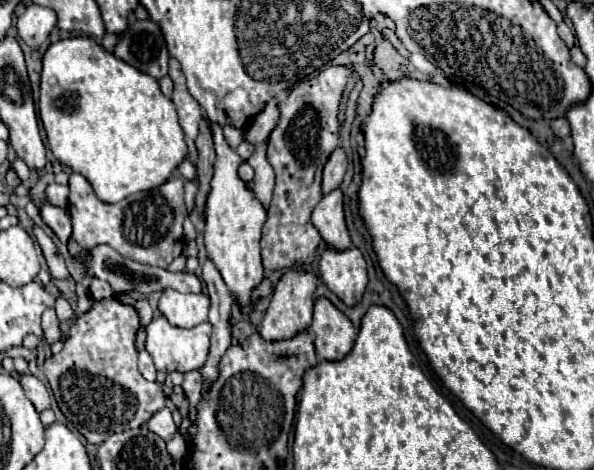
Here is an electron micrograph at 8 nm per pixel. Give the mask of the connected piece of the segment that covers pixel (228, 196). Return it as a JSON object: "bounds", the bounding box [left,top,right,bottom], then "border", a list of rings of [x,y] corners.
{"bounds":[205,121,267,305],"border":[[[209,121],[209,129],[213,133],[217,159],[213,165],[211,189],[205,203],[205,247],[207,247],[209,259],[215,263],[215,267],[223,275],[231,293],[237,295],[241,305],[247,305],[251,289],[263,279],[259,239],[261,239],[261,227],[267,215],[261,201],[257,201],[255,193],[247,187],[247,183],[237,173],[239,165],[245,163],[245,159],[241,159],[237,151],[227,145],[221,125]]]}

